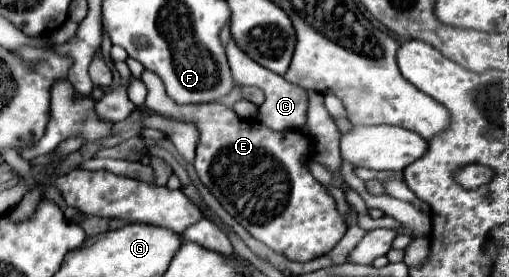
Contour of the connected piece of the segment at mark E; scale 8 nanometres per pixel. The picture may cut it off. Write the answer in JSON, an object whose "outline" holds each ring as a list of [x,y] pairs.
{"outline":[[[145,69],[141,79],[147,85],[145,105],[151,111],[197,125],[201,137],[197,143],[195,171],[201,183],[255,239],[289,261],[317,259],[339,243],[347,225],[335,199],[301,163],[311,151],[311,139],[303,131],[275,133],[265,129],[265,125],[239,119],[233,109],[219,103],[181,107],[165,93],[165,85],[157,73]]]}

